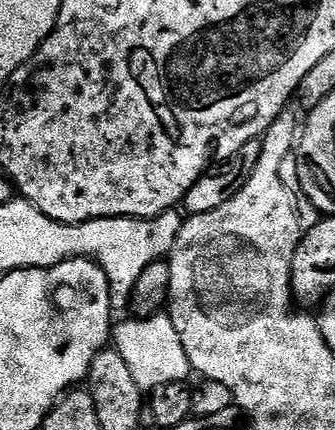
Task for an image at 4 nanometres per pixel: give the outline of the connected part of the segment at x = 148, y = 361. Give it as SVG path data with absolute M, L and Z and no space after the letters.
M161 314L127 319L115 325L114 347L122 358L126 358L126 366L130 366L130 374L134 374L134 382L138 382L140 389L159 390L167 384L187 381L193 375L192 363L186 358L182 338L178 338L171 316Z

